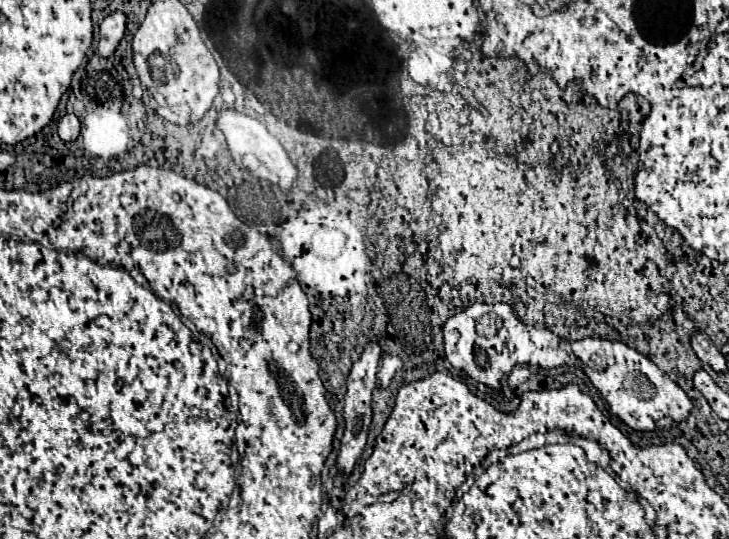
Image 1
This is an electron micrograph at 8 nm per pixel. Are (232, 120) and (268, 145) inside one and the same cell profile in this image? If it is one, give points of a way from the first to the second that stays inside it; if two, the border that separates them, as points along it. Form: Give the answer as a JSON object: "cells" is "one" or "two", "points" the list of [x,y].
{"cells":"one","points":[[252,126]]}

